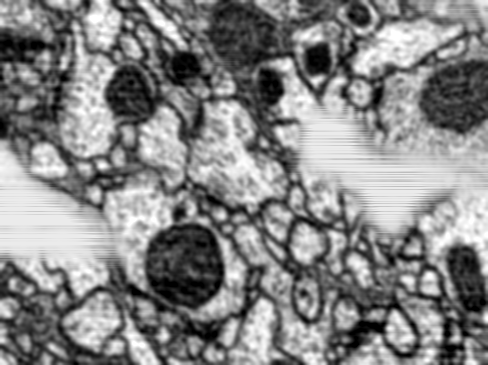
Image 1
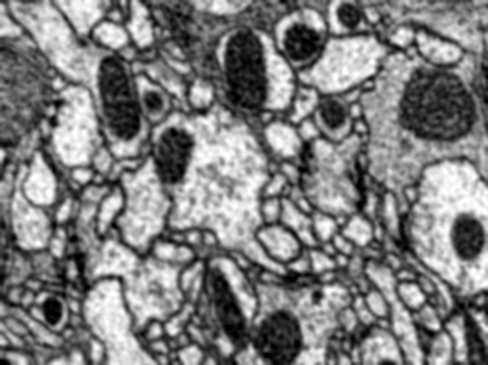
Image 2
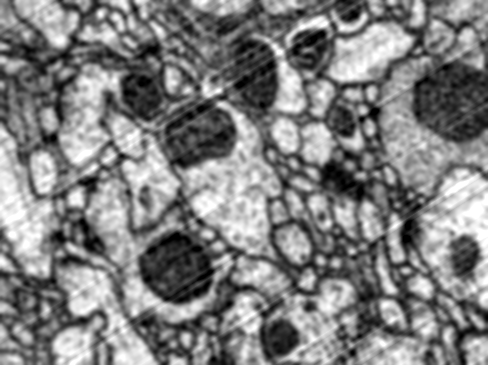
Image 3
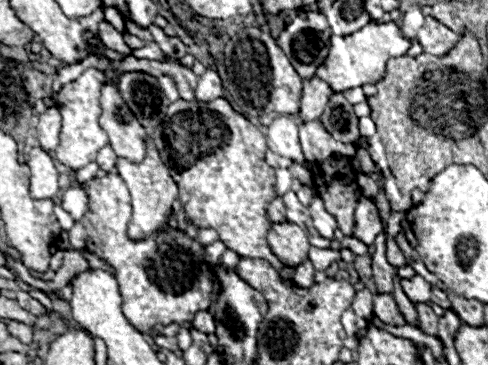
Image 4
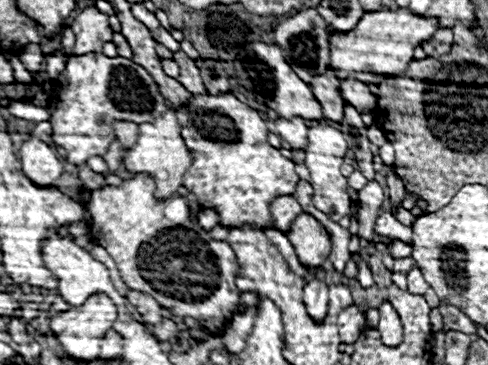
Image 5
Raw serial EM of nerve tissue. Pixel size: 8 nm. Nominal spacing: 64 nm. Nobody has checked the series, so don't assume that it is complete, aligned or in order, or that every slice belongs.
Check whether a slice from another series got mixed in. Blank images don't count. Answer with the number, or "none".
none

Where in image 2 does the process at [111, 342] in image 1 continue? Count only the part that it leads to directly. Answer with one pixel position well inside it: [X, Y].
[96, 351]

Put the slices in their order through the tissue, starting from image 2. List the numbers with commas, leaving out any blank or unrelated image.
2, 4, 3, 5, 1

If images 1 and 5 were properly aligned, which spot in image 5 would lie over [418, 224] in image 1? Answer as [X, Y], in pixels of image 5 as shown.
[416, 224]

